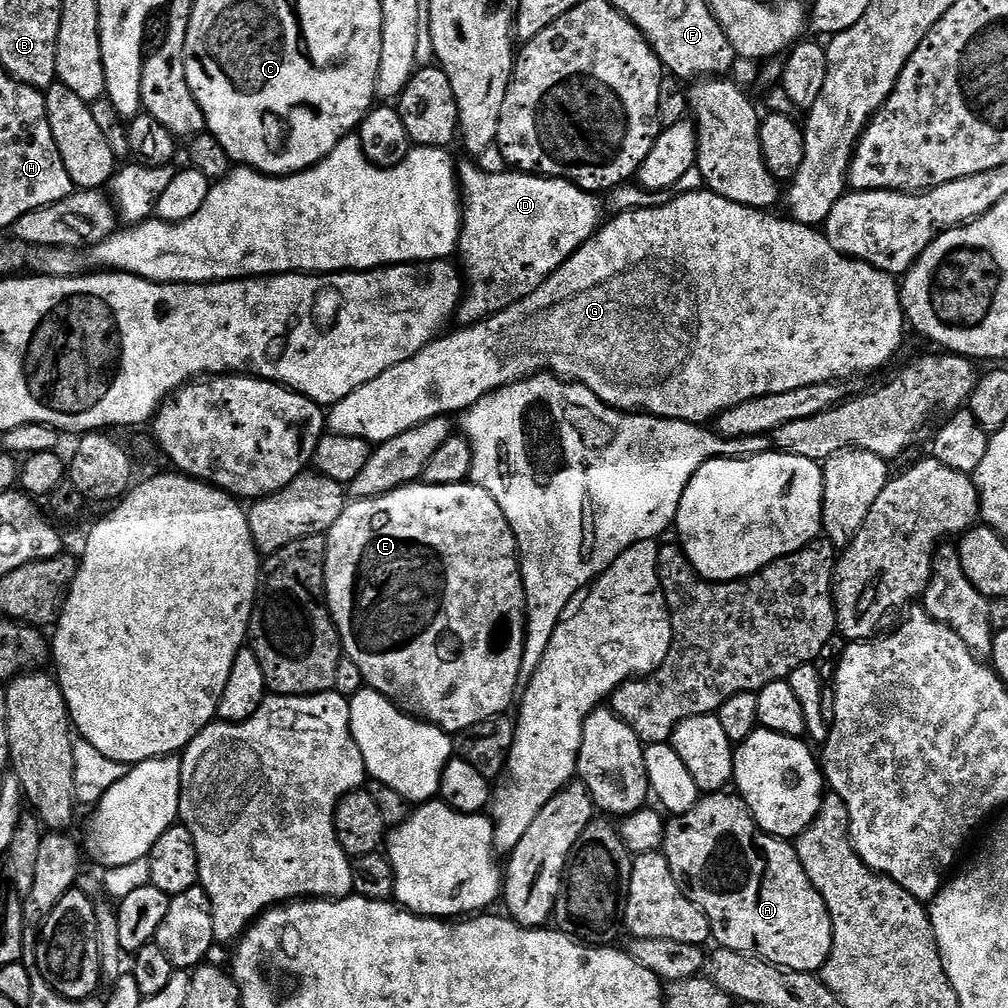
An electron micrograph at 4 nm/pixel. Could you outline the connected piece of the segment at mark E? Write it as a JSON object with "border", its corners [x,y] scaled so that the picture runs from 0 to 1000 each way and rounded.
{"border":[[[414,478],[402,480],[401,483],[393,484],[387,490],[370,496],[349,496],[342,499],[341,509],[337,511],[335,518],[331,518],[331,522],[323,531],[325,549],[321,555],[321,589],[325,593],[325,603],[329,606],[329,616],[333,618],[337,630],[340,650],[355,661],[364,682],[370,683],[372,687],[378,687],[398,706],[404,706],[406,710],[412,710],[413,713],[429,718],[445,728],[459,728],[478,716],[501,709],[507,698],[509,701],[518,679],[516,648],[520,645],[520,636],[512,633],[508,639],[510,647],[499,647],[496,643],[488,647],[488,630],[491,629],[492,622],[516,624],[521,622],[520,575],[516,571],[514,541],[506,518],[502,518],[498,502],[494,502],[494,498],[490,498],[490,494],[486,494],[486,490],[478,486],[478,482],[467,478],[458,480]]]}

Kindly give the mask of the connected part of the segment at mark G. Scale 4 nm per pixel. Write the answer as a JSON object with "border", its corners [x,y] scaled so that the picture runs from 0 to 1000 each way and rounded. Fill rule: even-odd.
{"border":[[[701,188],[676,190],[668,195],[668,198],[660,197],[649,206],[628,206],[608,213],[608,218],[592,226],[589,233],[552,271],[542,276],[534,288],[530,288],[530,292],[508,302],[501,310],[485,313],[476,321],[465,321],[452,327],[456,329],[445,328],[438,332],[427,338],[415,351],[411,351],[411,355],[395,359],[395,363],[375,371],[375,375],[363,379],[363,383],[343,391],[343,395],[324,406],[324,428],[331,432],[361,436],[370,442],[382,440],[387,435],[395,435],[395,431],[403,431],[427,415],[444,413],[448,409],[459,410],[482,391],[493,389],[504,381],[544,370],[568,381],[581,383],[598,401],[614,405],[617,409],[697,422],[736,399],[764,391],[780,391],[780,387],[796,387],[796,383],[841,379],[844,373],[869,369],[888,355],[899,326],[895,290],[890,275],[863,264],[858,258],[848,258],[846,254],[837,254],[827,248],[820,233],[807,223],[792,222],[785,216],[773,218],[766,214],[770,212],[765,209],[741,206]]]}

